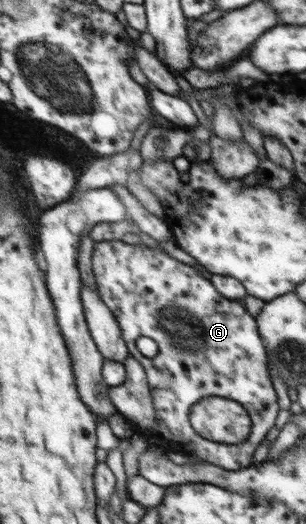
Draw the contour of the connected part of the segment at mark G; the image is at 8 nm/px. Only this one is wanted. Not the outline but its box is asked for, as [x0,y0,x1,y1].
[92,240,280,471]

